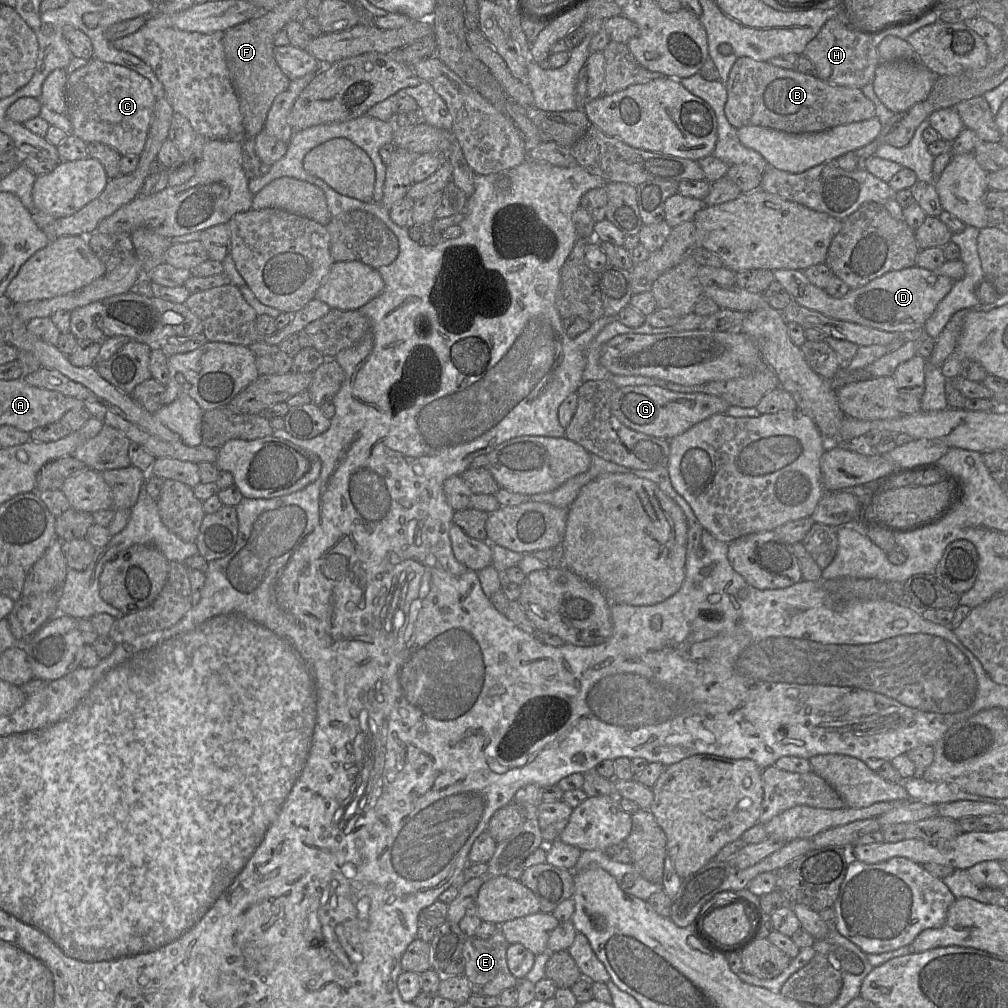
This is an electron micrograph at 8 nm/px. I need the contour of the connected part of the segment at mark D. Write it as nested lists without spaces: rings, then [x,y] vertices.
[[[917,265],[890,271],[865,286],[850,289],[842,298],[834,298],[807,279],[803,271],[774,270],[774,280],[790,294],[793,301],[825,316],[850,321],[887,332],[921,331],[937,305],[951,291],[954,281]]]

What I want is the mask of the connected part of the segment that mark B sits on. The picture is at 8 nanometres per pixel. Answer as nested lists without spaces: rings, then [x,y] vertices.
[[[749,57],[737,59],[732,66],[725,86],[728,93],[724,108],[725,115],[728,122],[736,129],[743,126],[761,126],[792,134],[817,133],[876,116],[875,105],[860,88],[832,85],[816,76],[796,70],[783,69],[773,66],[769,62],[755,61]]]

